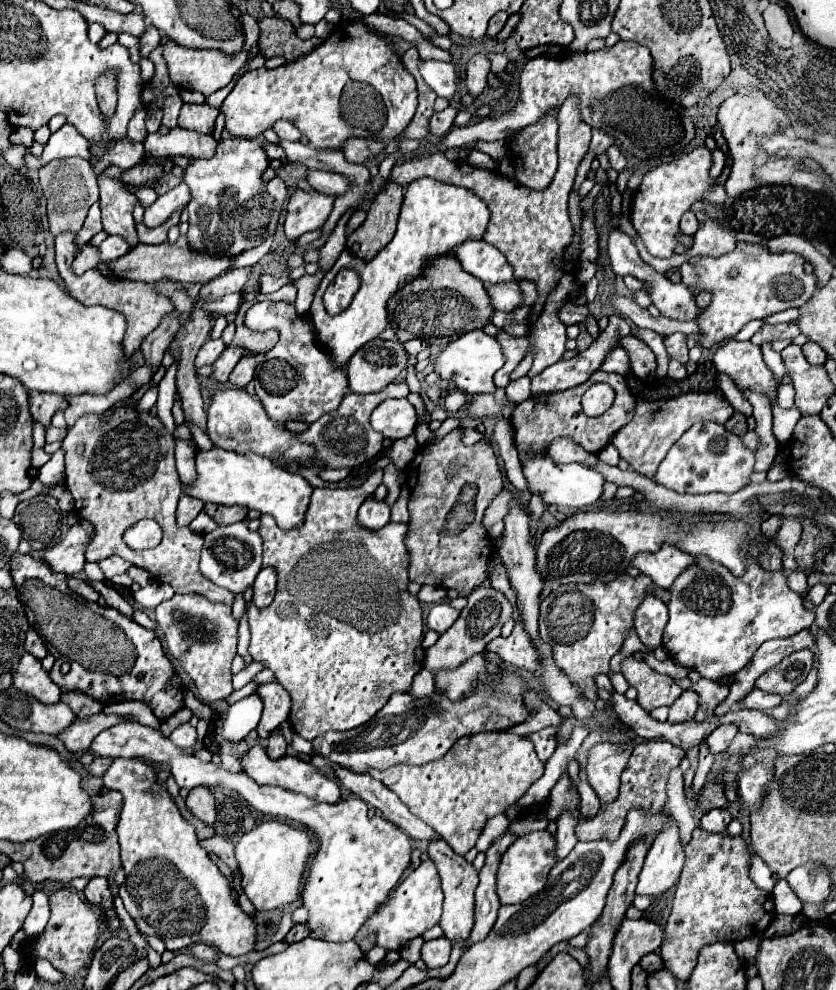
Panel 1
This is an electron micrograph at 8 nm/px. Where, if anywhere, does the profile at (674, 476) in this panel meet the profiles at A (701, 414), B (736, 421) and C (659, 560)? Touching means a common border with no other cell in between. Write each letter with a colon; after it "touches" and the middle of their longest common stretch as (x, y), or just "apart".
A: touches (680, 437)
B: touches (731, 432)
C: apart

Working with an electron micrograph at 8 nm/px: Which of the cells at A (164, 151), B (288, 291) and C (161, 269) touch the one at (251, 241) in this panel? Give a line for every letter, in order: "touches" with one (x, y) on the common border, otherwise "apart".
A: touches (211, 156)
B: apart
C: touches (204, 251)

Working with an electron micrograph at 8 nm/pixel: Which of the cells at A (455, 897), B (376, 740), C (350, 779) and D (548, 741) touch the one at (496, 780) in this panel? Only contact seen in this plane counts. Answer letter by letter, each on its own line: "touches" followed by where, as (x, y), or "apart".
A: touches (452, 848)
B: touches (437, 758)
C: touches (405, 804)
D: touches (535, 750)

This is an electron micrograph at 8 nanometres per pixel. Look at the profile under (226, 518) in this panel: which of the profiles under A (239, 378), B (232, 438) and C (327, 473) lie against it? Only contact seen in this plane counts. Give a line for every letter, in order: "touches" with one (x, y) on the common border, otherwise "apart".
A: apart
B: apart
C: apart

